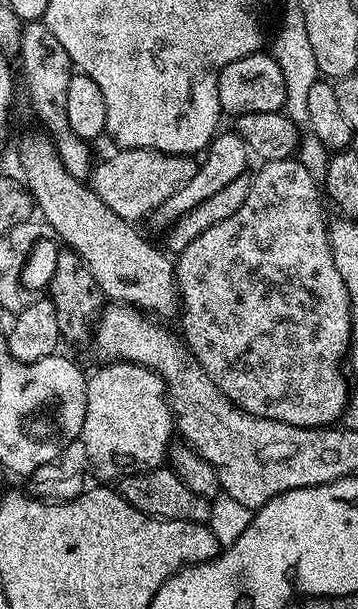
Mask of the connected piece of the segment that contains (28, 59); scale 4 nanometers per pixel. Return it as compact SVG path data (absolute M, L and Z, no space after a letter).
M28 21L23 24L20 34L20 50L18 52L18 71L24 74L22 91L28 94L32 102L32 111L40 118L45 132L56 146L58 157L62 165L66 165L68 172L76 179L87 180L94 170L94 158L87 142L79 139L70 129L70 121L66 121L66 89L70 89L70 81L74 68L66 49L58 42L58 37L50 33L50 29L43 21Z

